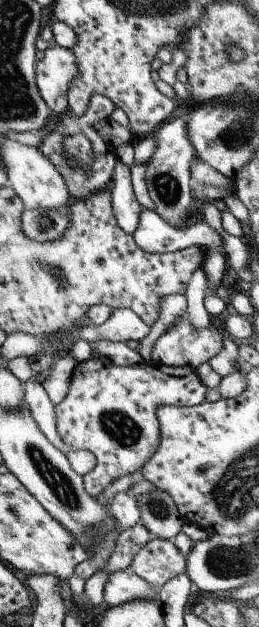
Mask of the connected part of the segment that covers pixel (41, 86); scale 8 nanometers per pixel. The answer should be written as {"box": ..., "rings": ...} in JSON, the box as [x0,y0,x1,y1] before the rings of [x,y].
{"box":[34,45,78,116],"rings":[[[57,45],[43,51],[43,57],[34,66],[34,79],[37,90],[43,102],[48,106],[51,115],[60,116],[68,114],[68,104],[66,94],[72,79],[78,74],[76,58],[71,49],[66,49]]]}

